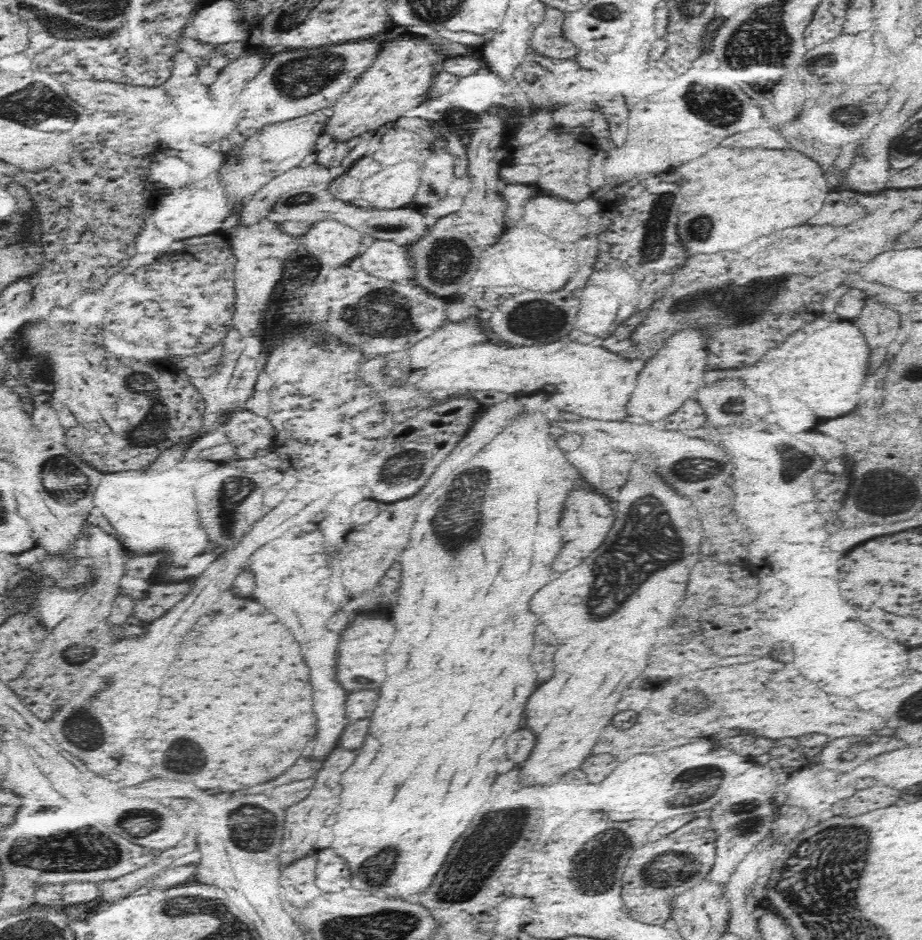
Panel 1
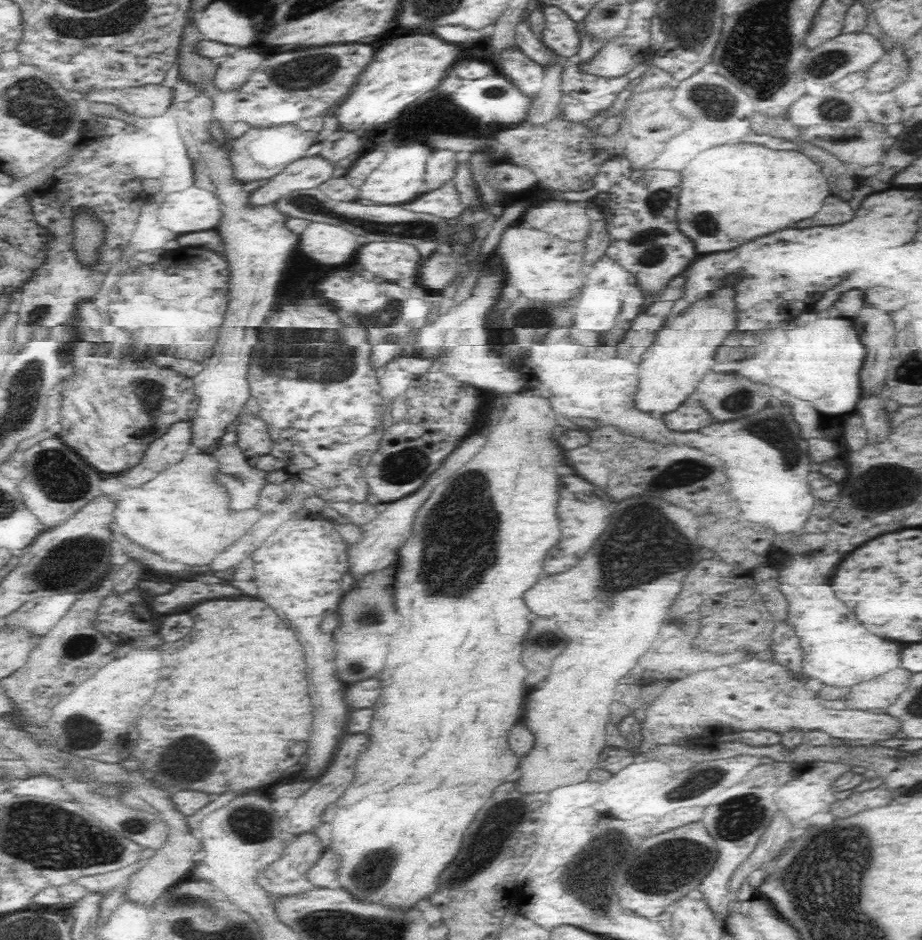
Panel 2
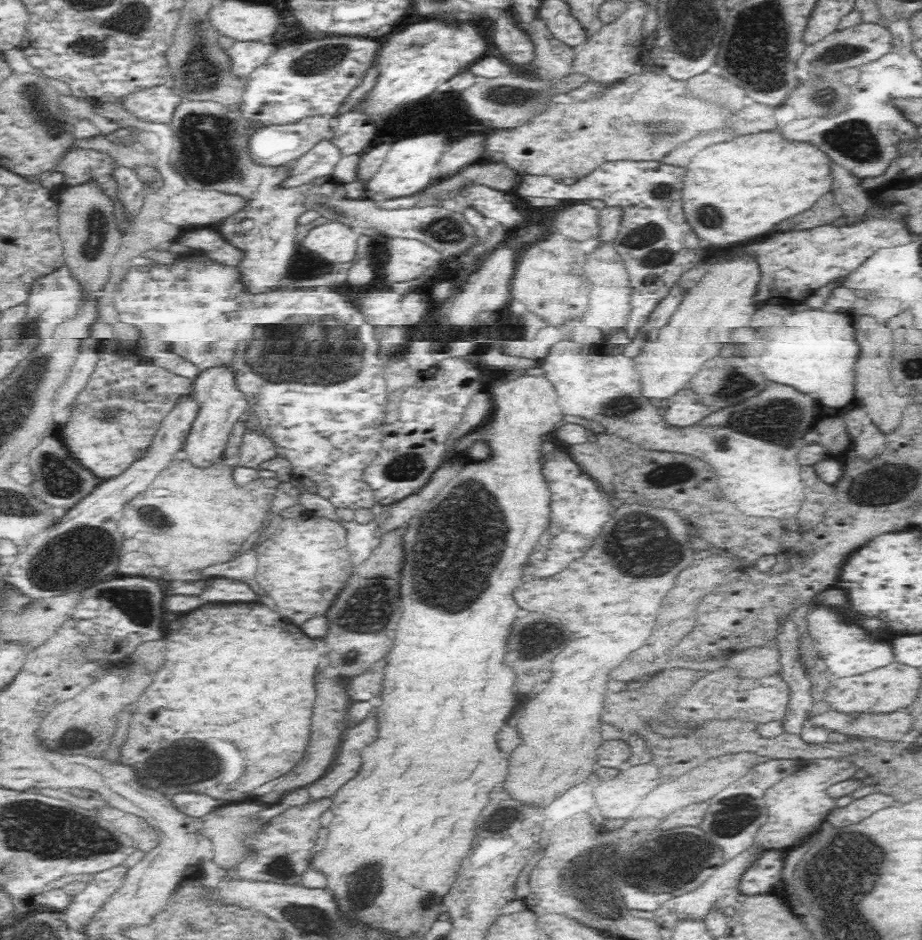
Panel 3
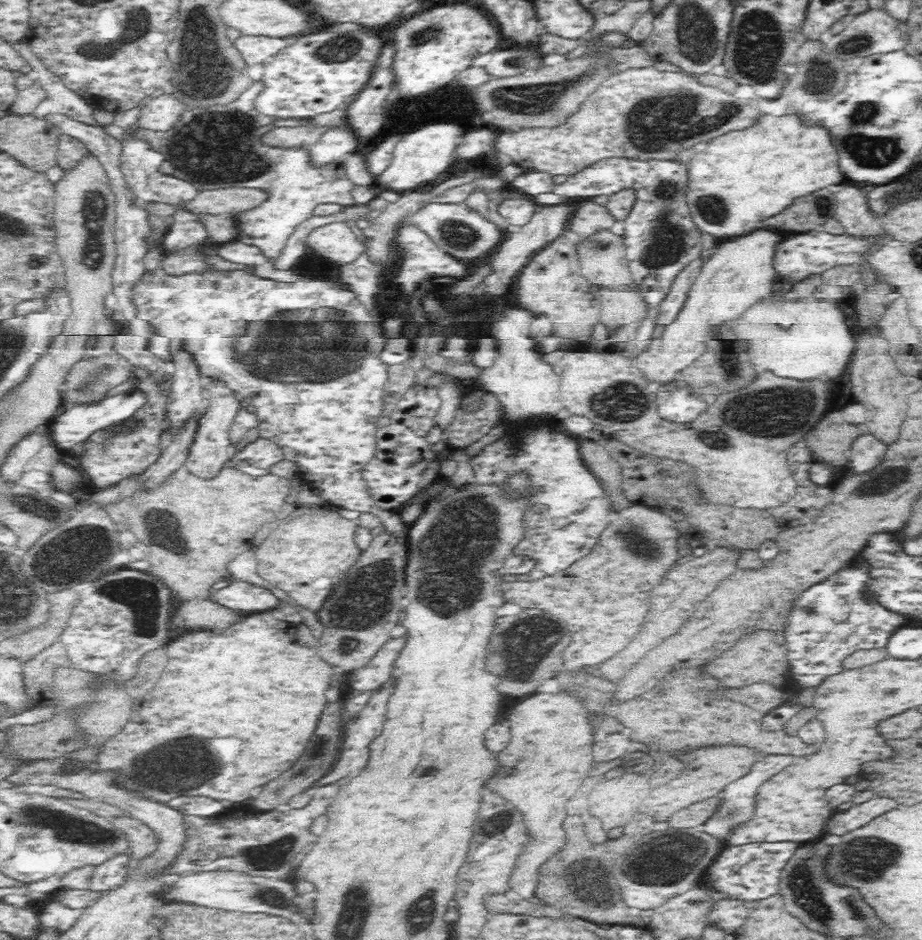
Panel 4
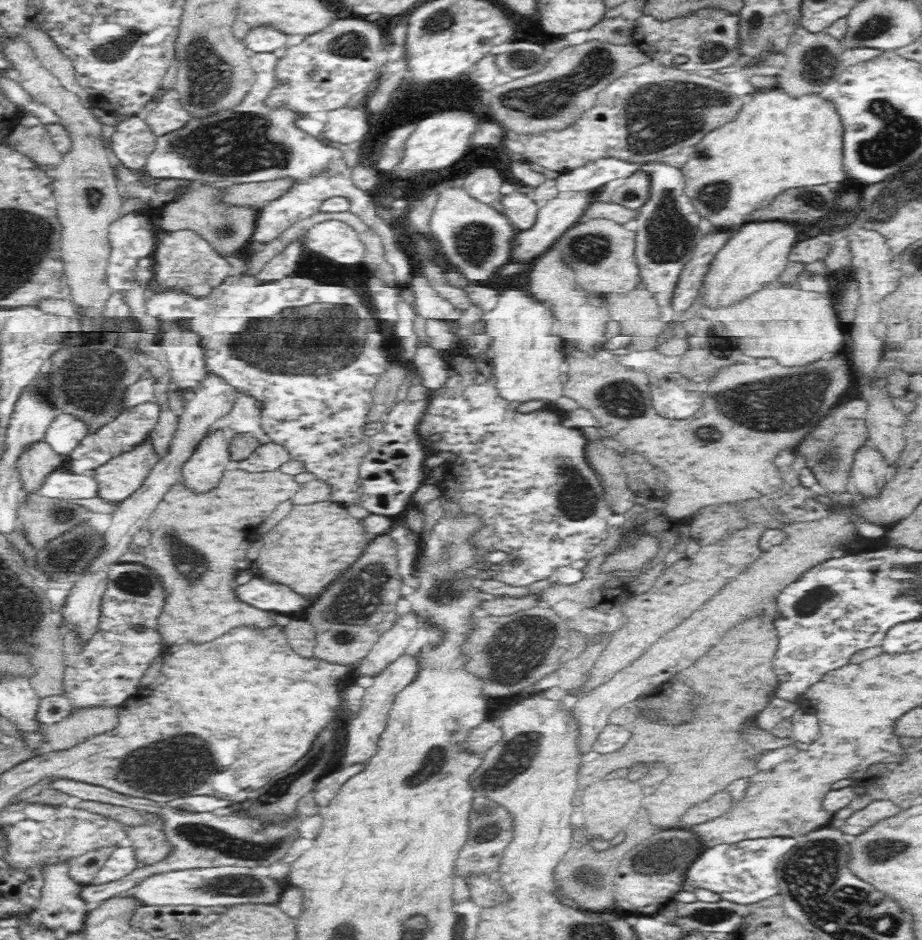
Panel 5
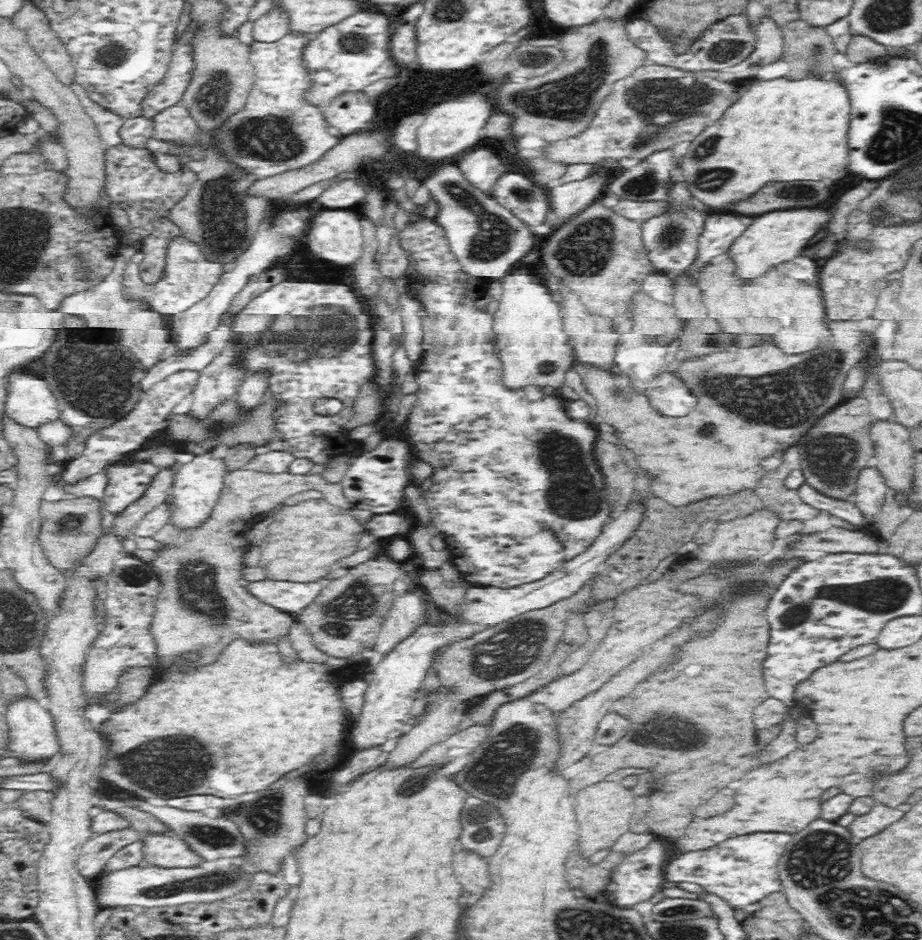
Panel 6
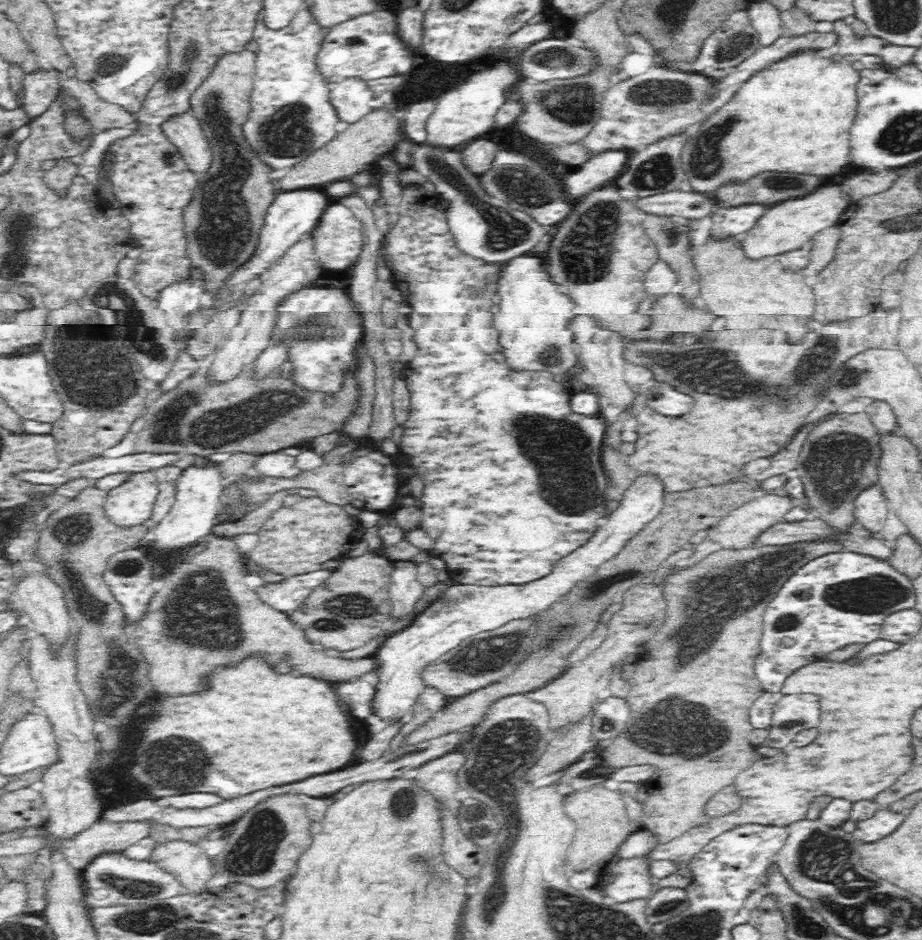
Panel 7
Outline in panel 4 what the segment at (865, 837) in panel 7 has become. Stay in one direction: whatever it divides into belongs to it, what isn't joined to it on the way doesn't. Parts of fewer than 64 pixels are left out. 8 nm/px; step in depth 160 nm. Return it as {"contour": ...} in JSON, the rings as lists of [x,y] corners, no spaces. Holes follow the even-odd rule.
{"contour":[[[874,796],[864,804],[852,806],[846,812],[838,810],[838,814],[832,814],[832,820],[828,820],[826,828],[823,828],[823,835],[840,836],[840,834],[846,834],[850,830],[856,830],[856,828],[868,824],[873,818],[897,808],[896,800]]]}

